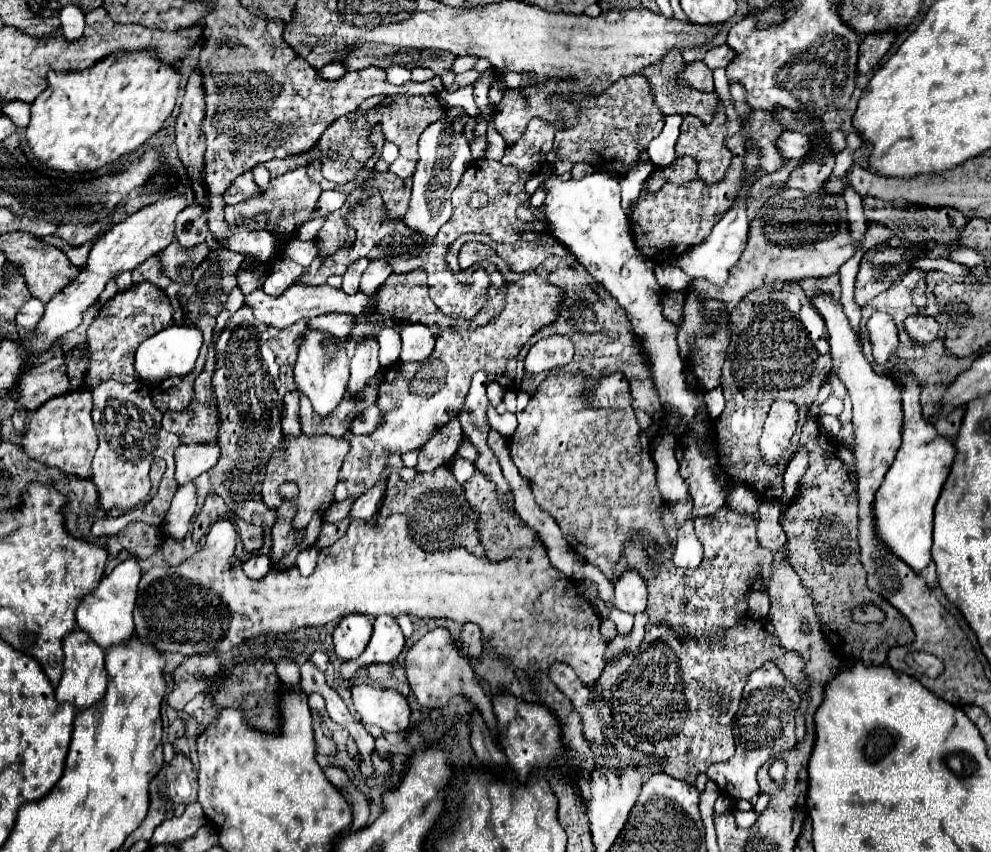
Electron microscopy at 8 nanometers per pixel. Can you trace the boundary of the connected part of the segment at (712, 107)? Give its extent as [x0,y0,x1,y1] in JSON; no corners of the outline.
[645,52,719,124]

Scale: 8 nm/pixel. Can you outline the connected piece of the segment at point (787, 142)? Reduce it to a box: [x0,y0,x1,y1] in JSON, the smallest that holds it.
[777,130,815,162]

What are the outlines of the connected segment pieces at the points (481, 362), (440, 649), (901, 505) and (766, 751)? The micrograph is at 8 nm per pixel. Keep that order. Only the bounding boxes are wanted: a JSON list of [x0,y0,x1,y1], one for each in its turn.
[[335,274,561,502],[405,628,497,734],[873,364,955,572],[707,662,799,800]]

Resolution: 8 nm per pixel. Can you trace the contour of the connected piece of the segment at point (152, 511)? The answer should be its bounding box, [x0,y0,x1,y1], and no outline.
[93,380,181,536]

